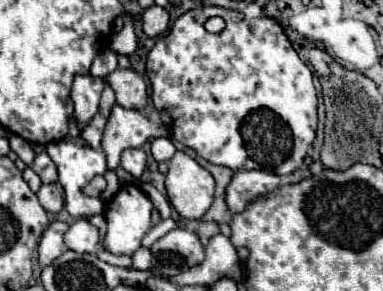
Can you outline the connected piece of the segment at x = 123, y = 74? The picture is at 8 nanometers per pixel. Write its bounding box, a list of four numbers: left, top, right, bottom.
[107,68,147,110]

